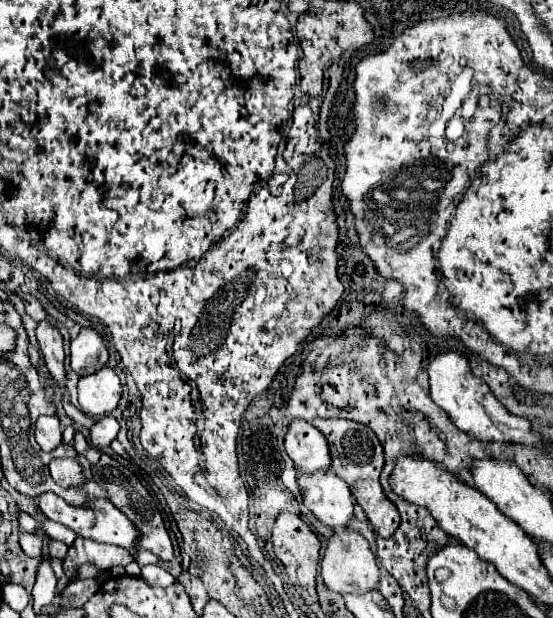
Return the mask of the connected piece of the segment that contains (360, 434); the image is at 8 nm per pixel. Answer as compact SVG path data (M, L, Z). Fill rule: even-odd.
M315 418L313 426L327 438L329 452L331 452L331 470L345 480L357 500L357 504L367 514L367 520L373 524L373 530L377 536L387 538L395 532L399 526L399 512L393 502L389 502L383 494L383 488L379 484L379 474L383 470L383 448L377 440L377 436L363 424L353 420L341 420L341 418Z

